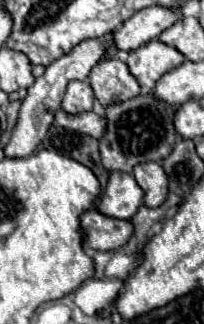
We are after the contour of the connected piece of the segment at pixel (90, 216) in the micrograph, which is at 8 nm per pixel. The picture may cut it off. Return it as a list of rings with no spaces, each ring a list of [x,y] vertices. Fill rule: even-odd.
[[[95,208],[83,212],[81,228],[83,228],[83,246],[93,250],[117,250],[133,234],[133,226],[129,220],[103,216]]]

